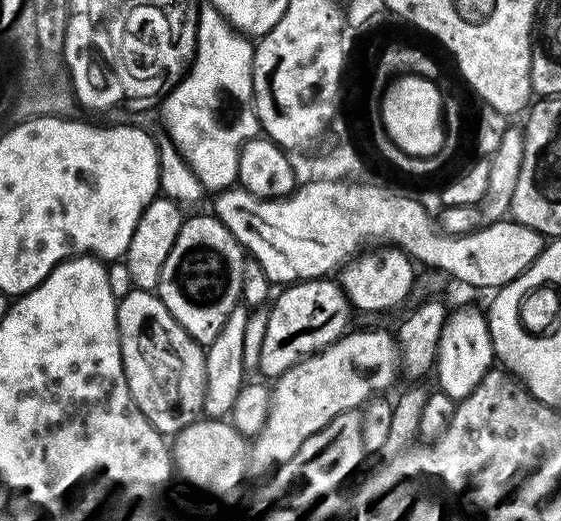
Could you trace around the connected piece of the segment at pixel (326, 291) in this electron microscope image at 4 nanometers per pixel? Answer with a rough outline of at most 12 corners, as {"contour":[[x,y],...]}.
{"contour":[[329,277],[295,282],[269,307],[258,370],[270,380],[347,333]]}

